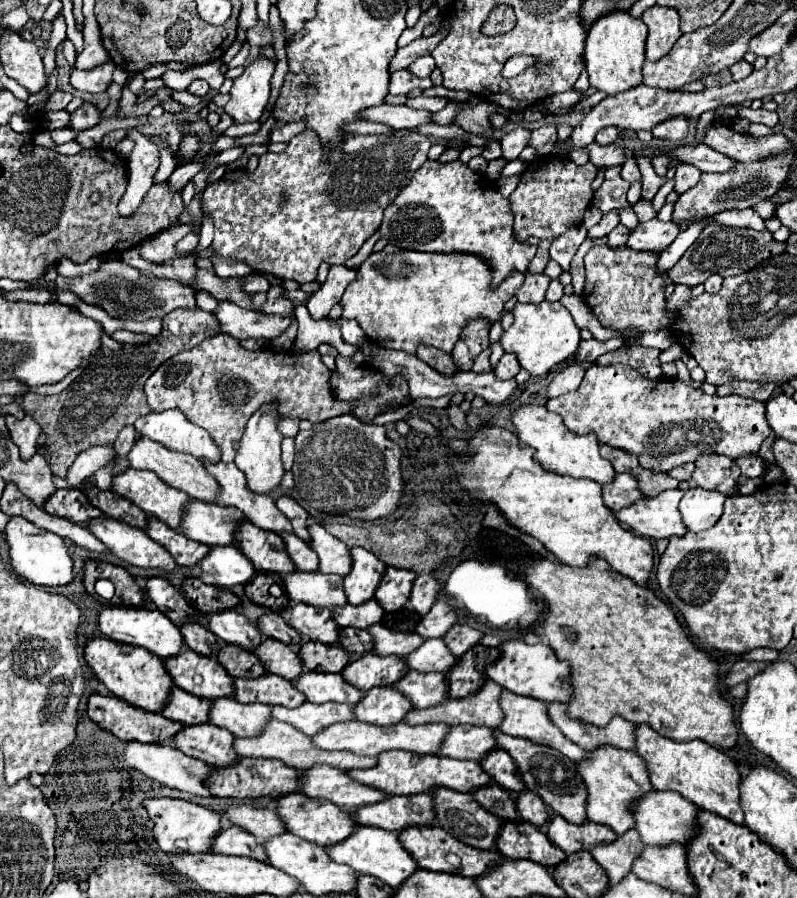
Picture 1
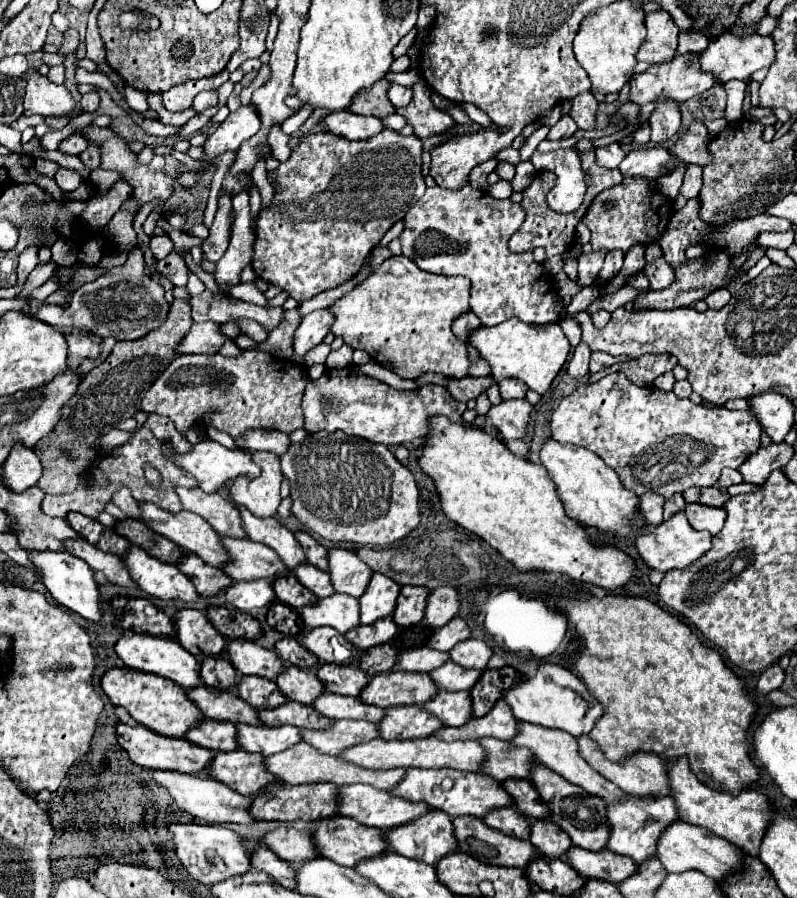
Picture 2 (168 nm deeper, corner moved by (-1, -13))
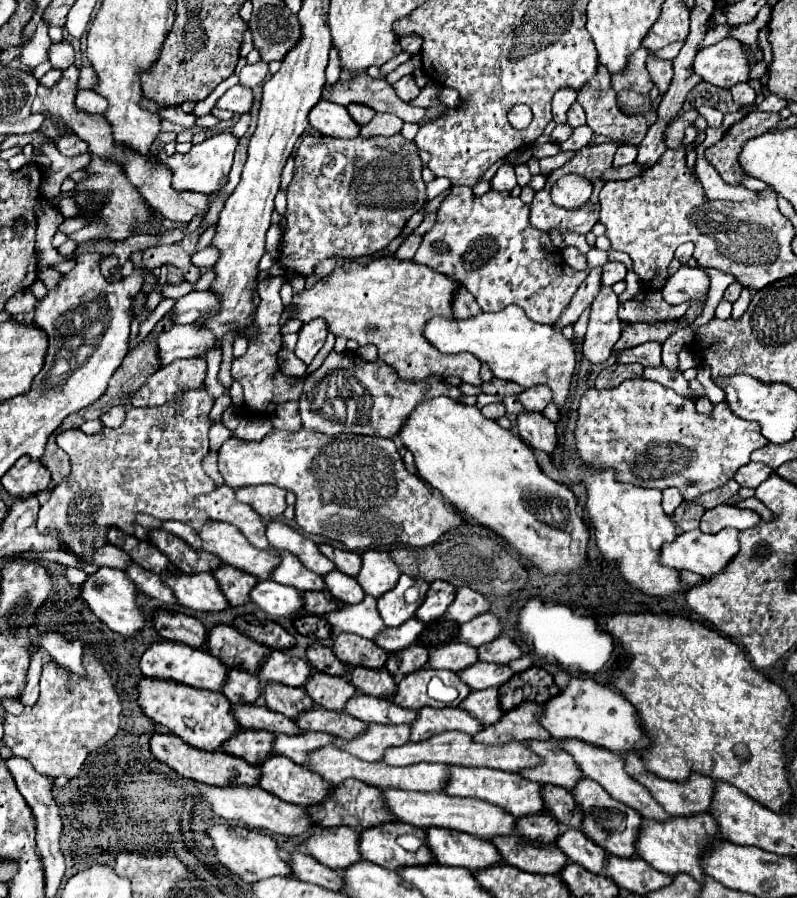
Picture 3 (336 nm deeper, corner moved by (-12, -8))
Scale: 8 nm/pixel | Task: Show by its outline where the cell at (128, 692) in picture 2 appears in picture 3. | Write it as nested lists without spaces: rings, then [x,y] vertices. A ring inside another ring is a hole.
[[[142,677],[138,681],[138,705],[152,721],[168,727],[174,735],[180,735],[182,741],[204,751],[218,751],[232,731],[240,729],[230,713],[232,703],[220,691],[204,691],[190,685],[180,685],[176,681]]]

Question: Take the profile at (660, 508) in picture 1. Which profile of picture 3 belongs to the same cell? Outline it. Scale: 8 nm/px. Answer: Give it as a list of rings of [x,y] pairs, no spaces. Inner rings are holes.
[[[700,529],[680,533],[672,543],[664,543],[660,549],[660,563],[672,569],[688,569],[698,575],[714,575],[734,557],[738,551],[738,531],[736,529],[724,529],[718,533],[700,533]]]

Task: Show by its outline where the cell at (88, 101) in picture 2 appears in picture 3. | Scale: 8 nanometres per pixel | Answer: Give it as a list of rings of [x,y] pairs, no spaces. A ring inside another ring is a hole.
[[[78,91],[76,95],[76,105],[78,109],[82,111],[88,111],[88,113],[104,113],[108,109],[108,101],[98,95],[96,91]]]

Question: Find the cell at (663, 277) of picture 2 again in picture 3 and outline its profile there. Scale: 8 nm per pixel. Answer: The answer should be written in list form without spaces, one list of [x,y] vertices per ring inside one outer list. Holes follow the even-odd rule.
[[[686,263],[680,265],[676,273],[672,273],[666,279],[666,285],[662,287],[664,301],[670,305],[678,305],[684,301],[700,301],[702,297],[706,299],[710,287],[710,279],[702,269],[692,269]]]

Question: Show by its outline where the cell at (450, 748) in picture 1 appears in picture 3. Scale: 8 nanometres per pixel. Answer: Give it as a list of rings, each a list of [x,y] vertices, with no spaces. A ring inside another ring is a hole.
[[[522,741],[532,753],[536,753],[542,761],[536,767],[526,767],[520,771],[522,777],[536,783],[552,783],[566,789],[572,789],[576,781],[580,781],[582,771],[574,763],[574,759],[556,747],[552,741]]]

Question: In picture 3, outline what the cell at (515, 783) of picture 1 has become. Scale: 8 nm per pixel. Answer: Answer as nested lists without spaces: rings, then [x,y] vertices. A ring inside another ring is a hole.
[[[542,785],[542,795],[544,807],[554,819],[558,819],[566,827],[580,827],[582,813],[580,809],[576,809],[576,801],[568,789],[556,785]]]

